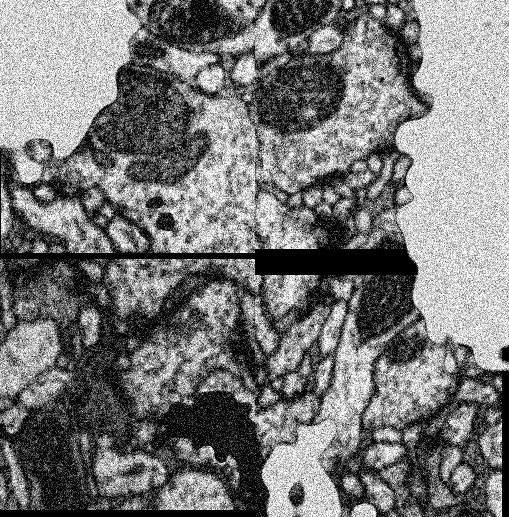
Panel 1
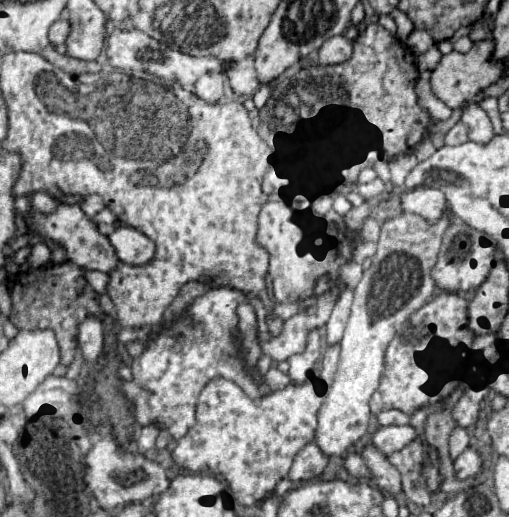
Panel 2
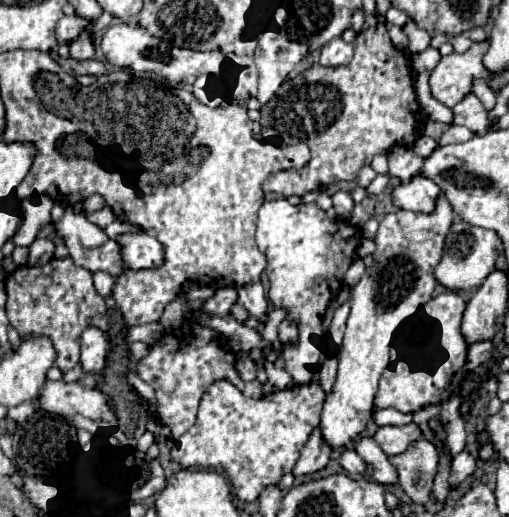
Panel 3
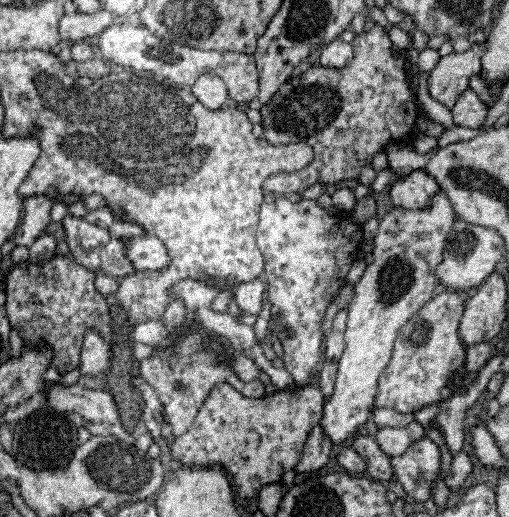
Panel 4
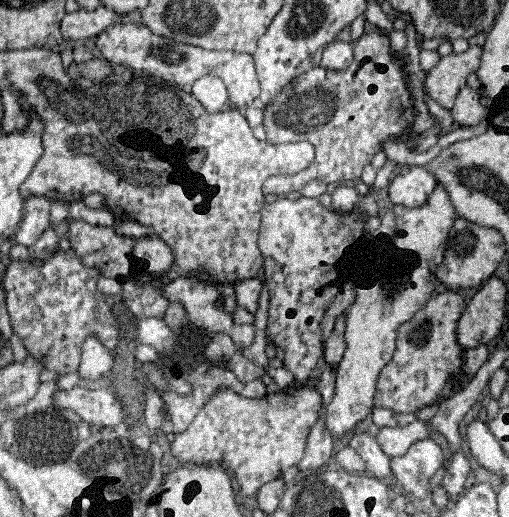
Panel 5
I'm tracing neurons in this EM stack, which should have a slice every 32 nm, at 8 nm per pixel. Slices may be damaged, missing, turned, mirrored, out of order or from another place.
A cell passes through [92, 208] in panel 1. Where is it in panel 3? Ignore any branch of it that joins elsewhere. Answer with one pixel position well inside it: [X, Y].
[93, 203]

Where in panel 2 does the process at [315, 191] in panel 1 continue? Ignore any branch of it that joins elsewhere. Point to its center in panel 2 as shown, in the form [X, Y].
[322, 204]

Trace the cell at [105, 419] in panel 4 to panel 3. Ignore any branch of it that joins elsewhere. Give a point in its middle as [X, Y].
[64, 399]

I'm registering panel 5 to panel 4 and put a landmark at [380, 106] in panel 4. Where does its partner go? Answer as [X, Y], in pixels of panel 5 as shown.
[380, 106]

